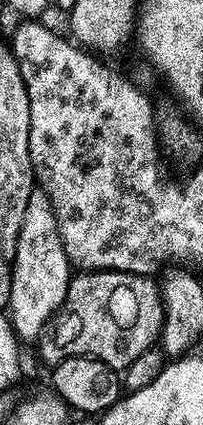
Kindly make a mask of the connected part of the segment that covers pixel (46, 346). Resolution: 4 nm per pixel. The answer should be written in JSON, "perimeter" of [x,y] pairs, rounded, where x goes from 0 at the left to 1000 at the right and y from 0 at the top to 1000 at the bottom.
{"perimeter":[[[591,635],[394,640],[350,656],[286,746],[241,758],[192,791],[197,842],[236,866],[330,842],[478,842],[517,852],[542,868],[606,875],[680,838],[773,812],[803,772],[808,699],[788,694],[788,673],[764,652],[611,645]]]}

